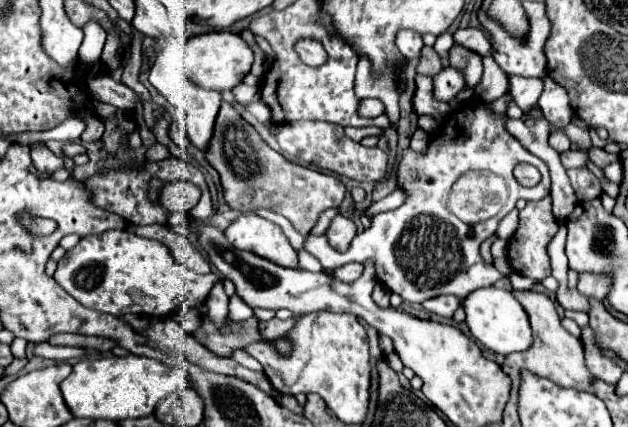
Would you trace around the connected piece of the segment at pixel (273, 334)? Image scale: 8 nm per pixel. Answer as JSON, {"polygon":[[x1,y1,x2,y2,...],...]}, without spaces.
{"polygon":[[294,315,286,321,280,321,280,319,272,319,272,321,260,321,260,333,264,339,278,339,278,337,284,337,296,323,294,323]]}

